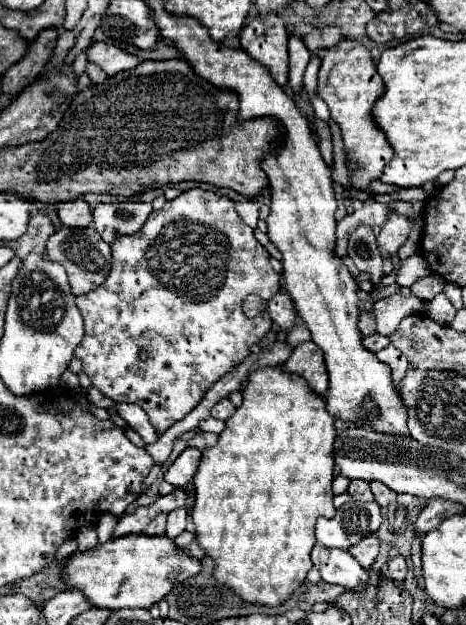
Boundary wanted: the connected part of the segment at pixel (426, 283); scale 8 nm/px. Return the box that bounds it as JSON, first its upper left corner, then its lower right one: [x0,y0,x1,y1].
[410,275,444,303]

